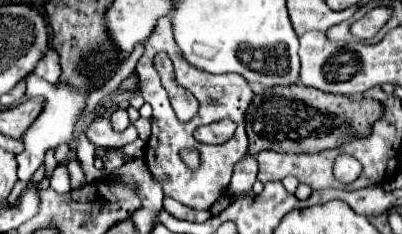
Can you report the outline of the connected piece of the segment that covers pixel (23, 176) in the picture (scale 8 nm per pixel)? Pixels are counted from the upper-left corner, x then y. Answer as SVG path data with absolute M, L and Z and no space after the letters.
M33 73L25 79L25 85L27 85L27 97L35 97L35 95L43 95L43 97L45 97L45 107L43 107L43 113L39 115L39 119L35 119L35 123L33 123L33 125L29 127L29 131L23 135L25 151L23 151L21 155L17 155L19 179L21 179L21 181L31 179L31 175L33 175L33 173L37 171L37 167L43 163L47 149L57 147L57 145L61 145L61 143L71 143L75 123L77 123L77 119L79 119L81 109L85 107L85 101L87 101L87 95L77 93L75 87L67 87L67 85L53 87L51 83L43 81L41 77L37 77L37 75L33 75Z

